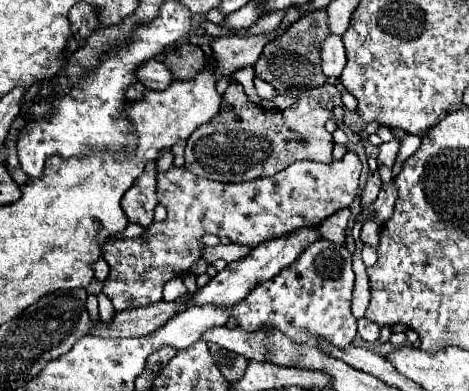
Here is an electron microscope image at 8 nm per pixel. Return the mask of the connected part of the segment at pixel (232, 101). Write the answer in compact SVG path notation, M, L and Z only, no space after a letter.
M230 84L228 90L222 96L222 108L220 112L204 126L196 128L196 132L188 138L186 144L186 168L194 172L196 176L204 176L218 182L246 182L256 180L262 176L274 176L276 172L282 172L290 164L298 160L312 160L312 162L332 162L332 148L334 140L332 134L324 128L326 120L330 118L330 112L312 96L300 96L296 98L296 104L286 110L264 110L248 100L240 84Z

